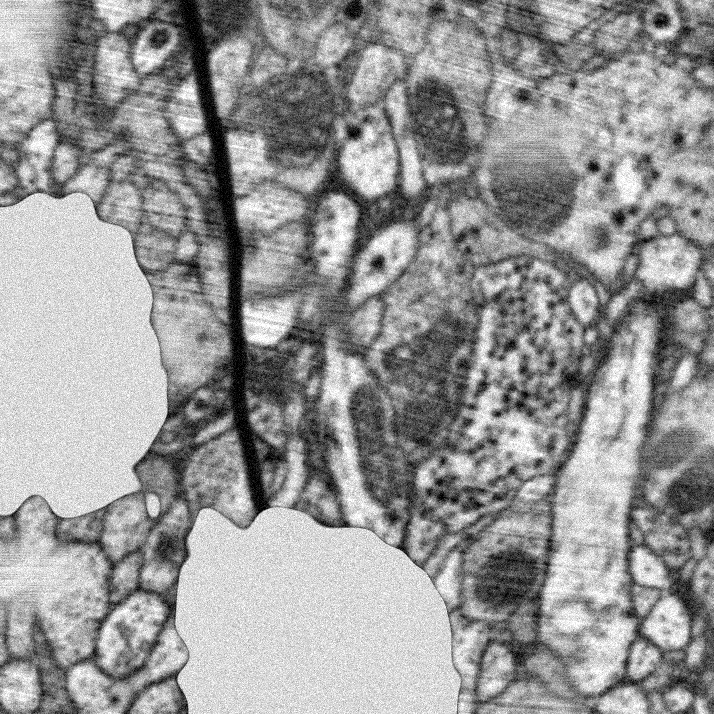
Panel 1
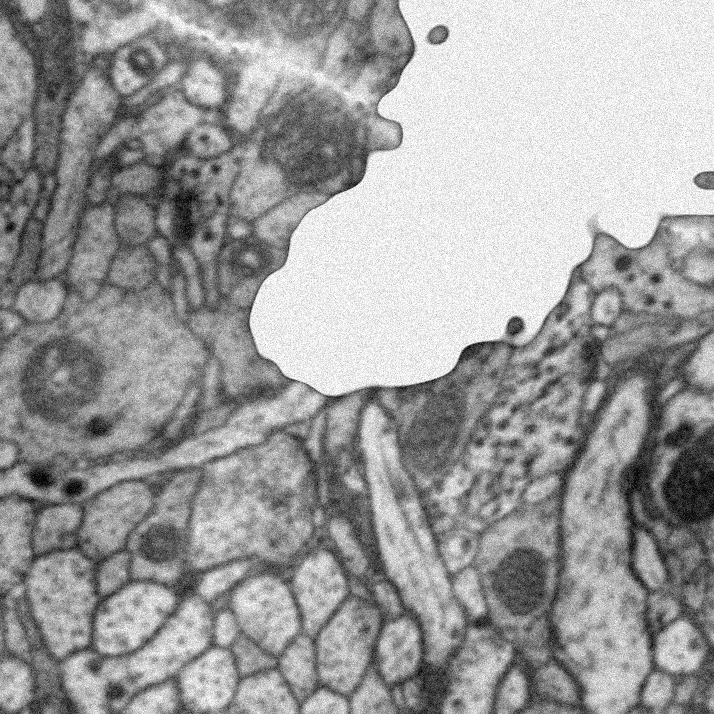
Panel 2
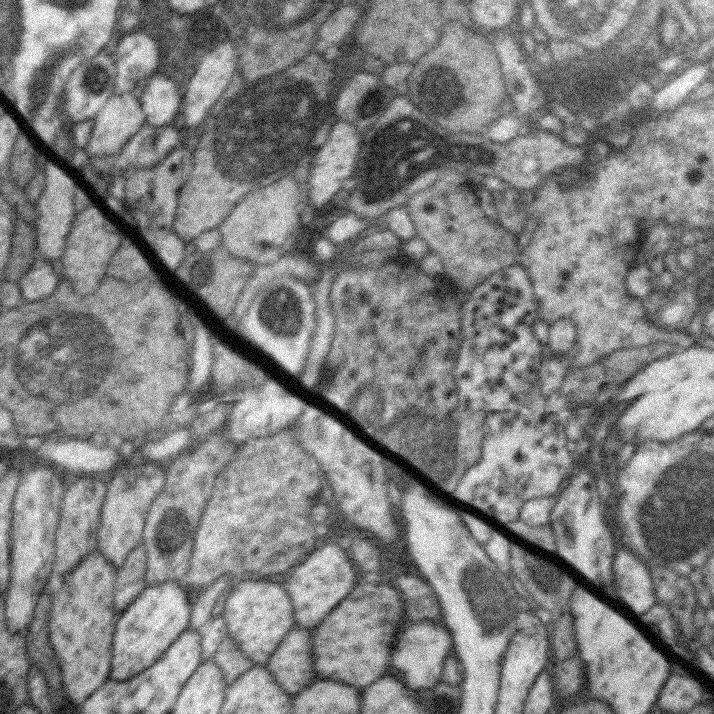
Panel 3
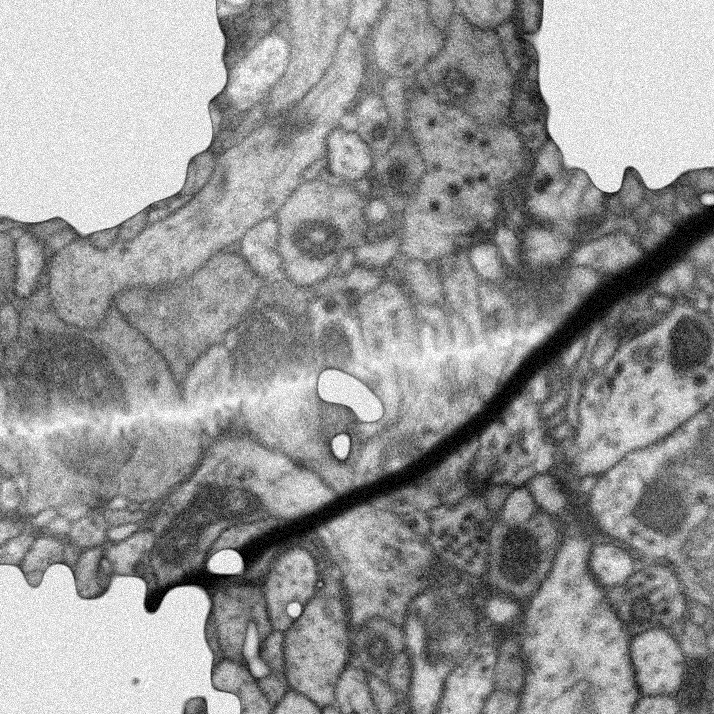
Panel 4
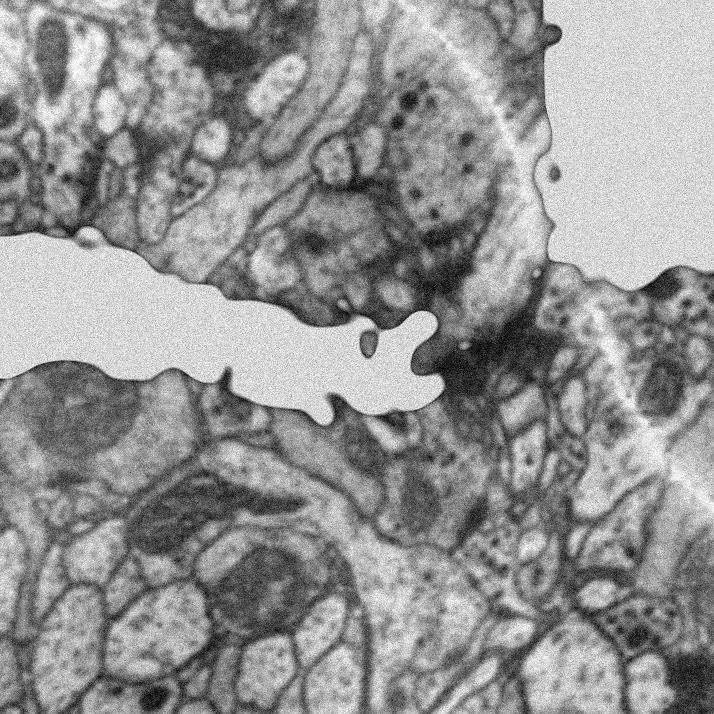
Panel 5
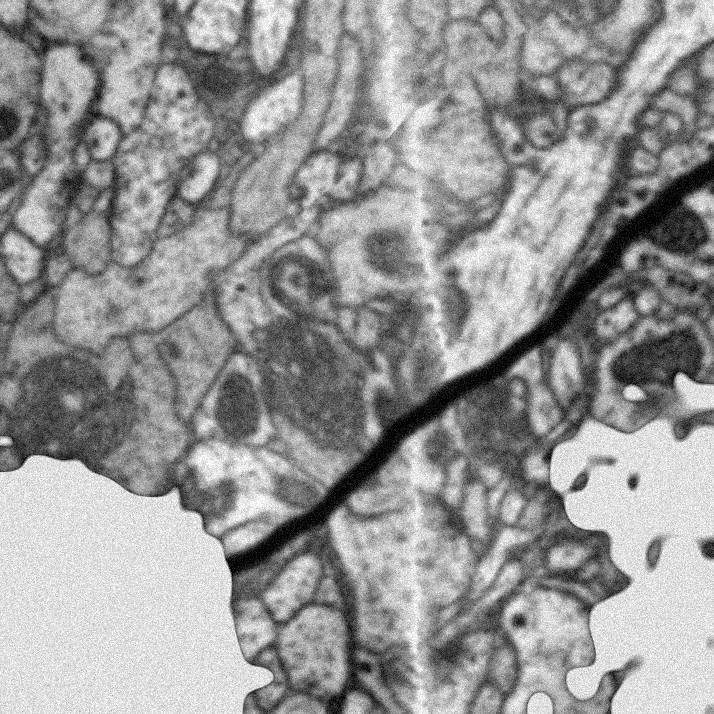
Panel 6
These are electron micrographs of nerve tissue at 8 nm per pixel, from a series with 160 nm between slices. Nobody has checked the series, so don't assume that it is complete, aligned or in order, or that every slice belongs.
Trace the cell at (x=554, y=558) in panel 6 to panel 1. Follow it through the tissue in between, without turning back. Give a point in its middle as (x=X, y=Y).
(x=648, y=570)

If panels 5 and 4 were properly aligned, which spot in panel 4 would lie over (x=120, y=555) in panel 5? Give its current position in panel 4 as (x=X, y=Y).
(x=140, y=568)

